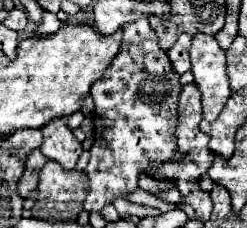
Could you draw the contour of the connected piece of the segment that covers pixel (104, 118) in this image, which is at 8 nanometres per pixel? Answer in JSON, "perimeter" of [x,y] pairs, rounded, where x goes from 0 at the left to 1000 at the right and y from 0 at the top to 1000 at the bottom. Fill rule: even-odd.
{"perimeter":[[[559,83],[526,101],[518,118],[494,118],[502,171],[486,232],[453,259],[445,294],[364,382],[364,417],[381,434],[381,636],[364,654],[364,706],[340,741],[340,759],[364,785],[356,855],[340,873],[348,925],[405,925],[421,899],[453,890],[470,864],[510,864],[526,838],[559,820],[559,768],[567,750],[591,750],[607,732],[640,732],[648,715],[672,715],[680,697],[704,697],[721,680],[713,662],[713,452],[737,373],[721,364],[721,329],[696,311],[680,250],[664,224],[648,224],[632,189],[632,145],[607,127],[599,83]]]}

